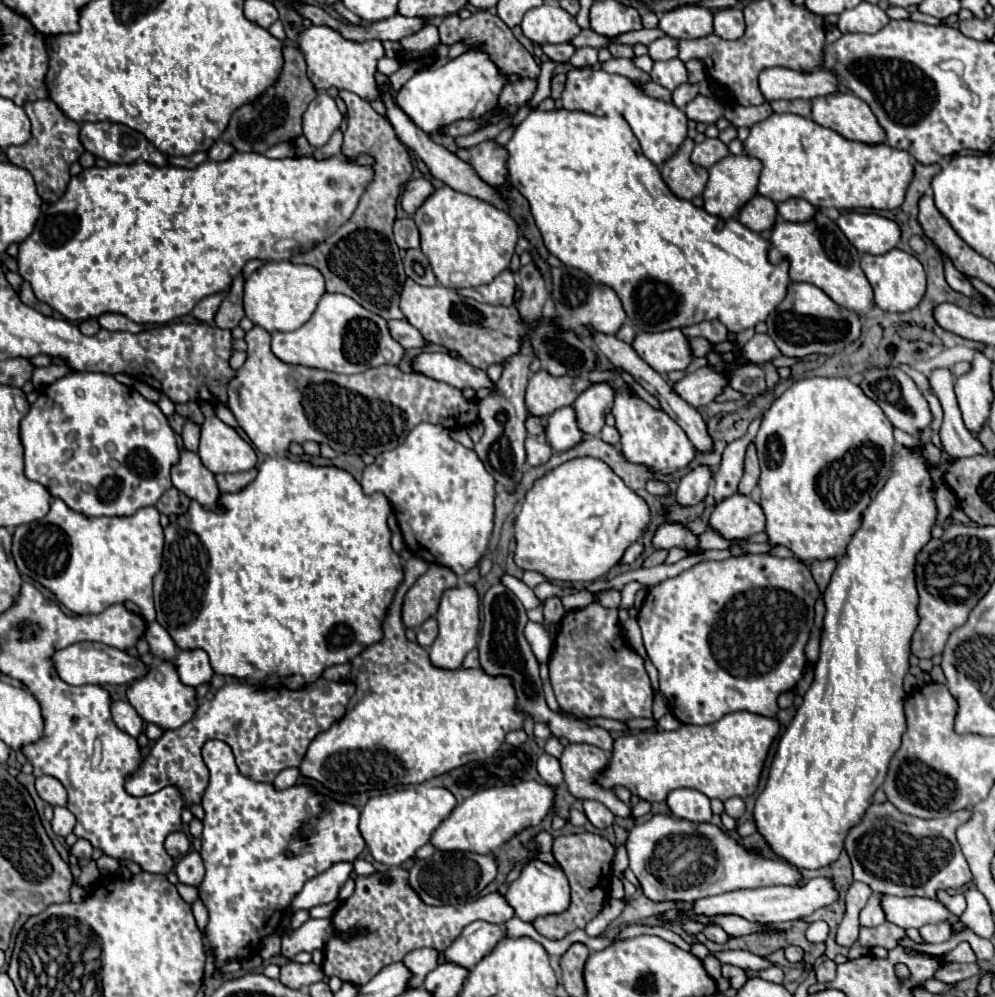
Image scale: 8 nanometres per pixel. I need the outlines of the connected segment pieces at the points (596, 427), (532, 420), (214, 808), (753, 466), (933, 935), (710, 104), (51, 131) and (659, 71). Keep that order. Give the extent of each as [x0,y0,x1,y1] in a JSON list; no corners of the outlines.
[[573,381,615,435],[525,415,545,435],[199,739,365,977],[739,443,759,495],[919,919,957,943],[685,97,723,123],[5,99,83,203],[651,59,687,89]]

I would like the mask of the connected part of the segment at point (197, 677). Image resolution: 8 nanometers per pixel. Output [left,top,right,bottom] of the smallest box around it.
[175,649,213,687]

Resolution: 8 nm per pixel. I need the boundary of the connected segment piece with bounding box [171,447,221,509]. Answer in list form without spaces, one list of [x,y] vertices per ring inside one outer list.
[[[183,447],[179,461],[171,467],[171,479],[173,485],[189,499],[199,501],[207,509],[221,509],[217,505],[221,491],[217,489],[215,475],[201,463],[197,453]]]

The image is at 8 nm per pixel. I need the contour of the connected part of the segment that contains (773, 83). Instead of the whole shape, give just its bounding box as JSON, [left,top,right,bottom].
[759,67,839,101]

